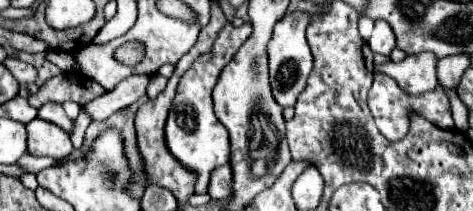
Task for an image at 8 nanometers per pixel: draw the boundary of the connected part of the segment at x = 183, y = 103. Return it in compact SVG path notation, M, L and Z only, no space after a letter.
M229 21L229 25L225 25L225 29L221 29L221 33L217 35L213 49L205 55L199 55L191 65L191 69L187 69L179 81L179 87L165 123L165 145L169 145L169 153L173 153L173 157L177 157L177 161L185 169L191 169L197 175L195 193L207 193L211 171L229 161L229 135L227 135L227 129L219 123L219 119L213 113L211 91L223 67L233 59L237 49L249 39L251 33L253 33L253 25L243 23L241 27L233 27L233 23Z

